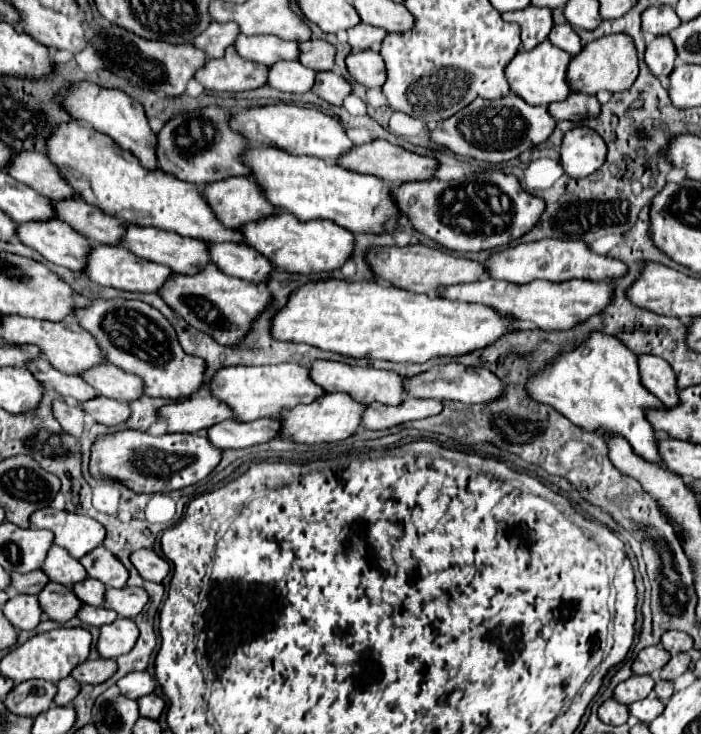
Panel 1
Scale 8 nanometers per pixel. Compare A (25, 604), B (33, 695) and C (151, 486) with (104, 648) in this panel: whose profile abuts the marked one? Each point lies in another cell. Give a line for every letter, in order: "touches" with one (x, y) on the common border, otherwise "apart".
A: apart
B: apart
C: apart

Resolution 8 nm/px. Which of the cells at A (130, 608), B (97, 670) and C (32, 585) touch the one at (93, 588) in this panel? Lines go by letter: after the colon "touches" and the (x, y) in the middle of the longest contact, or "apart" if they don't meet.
A: touches (103, 596)
B: apart
C: apart

